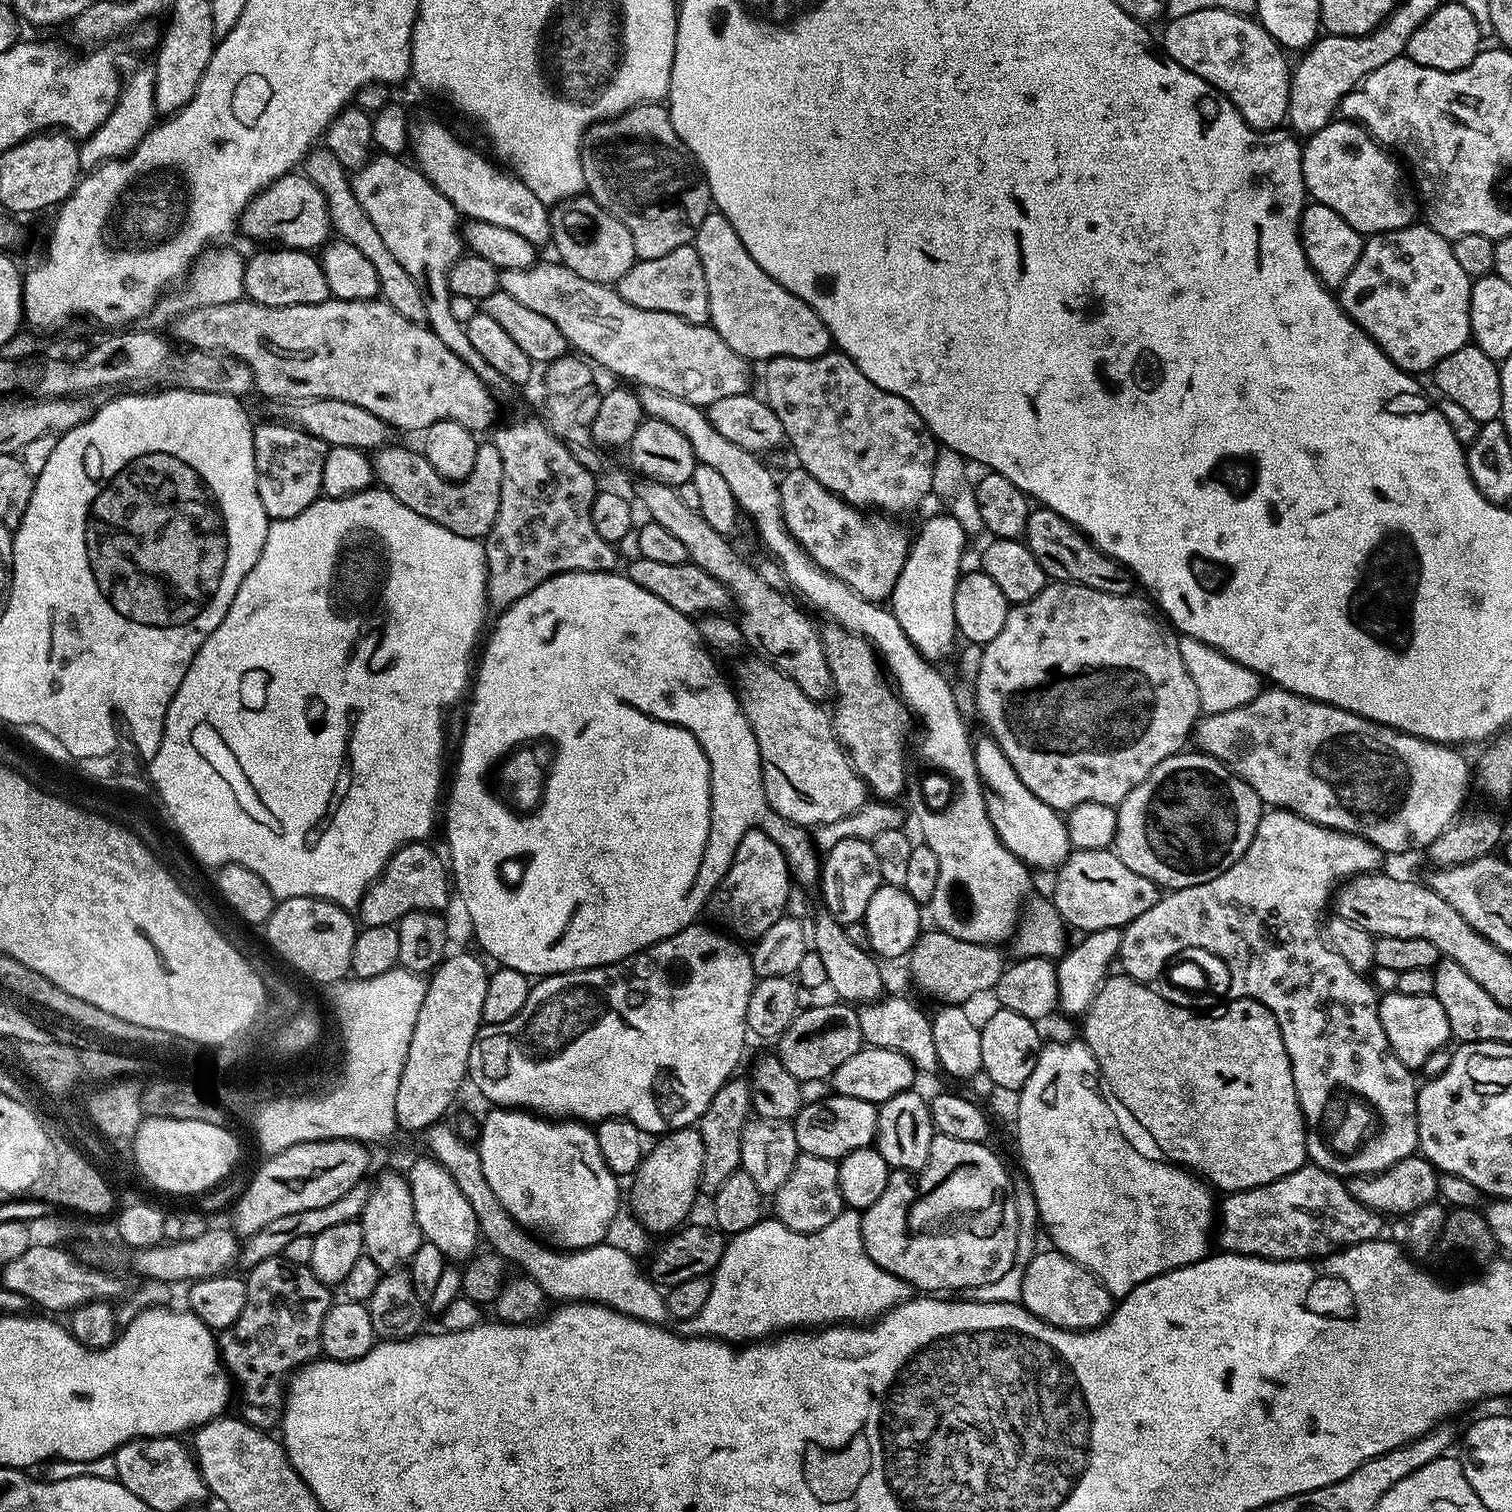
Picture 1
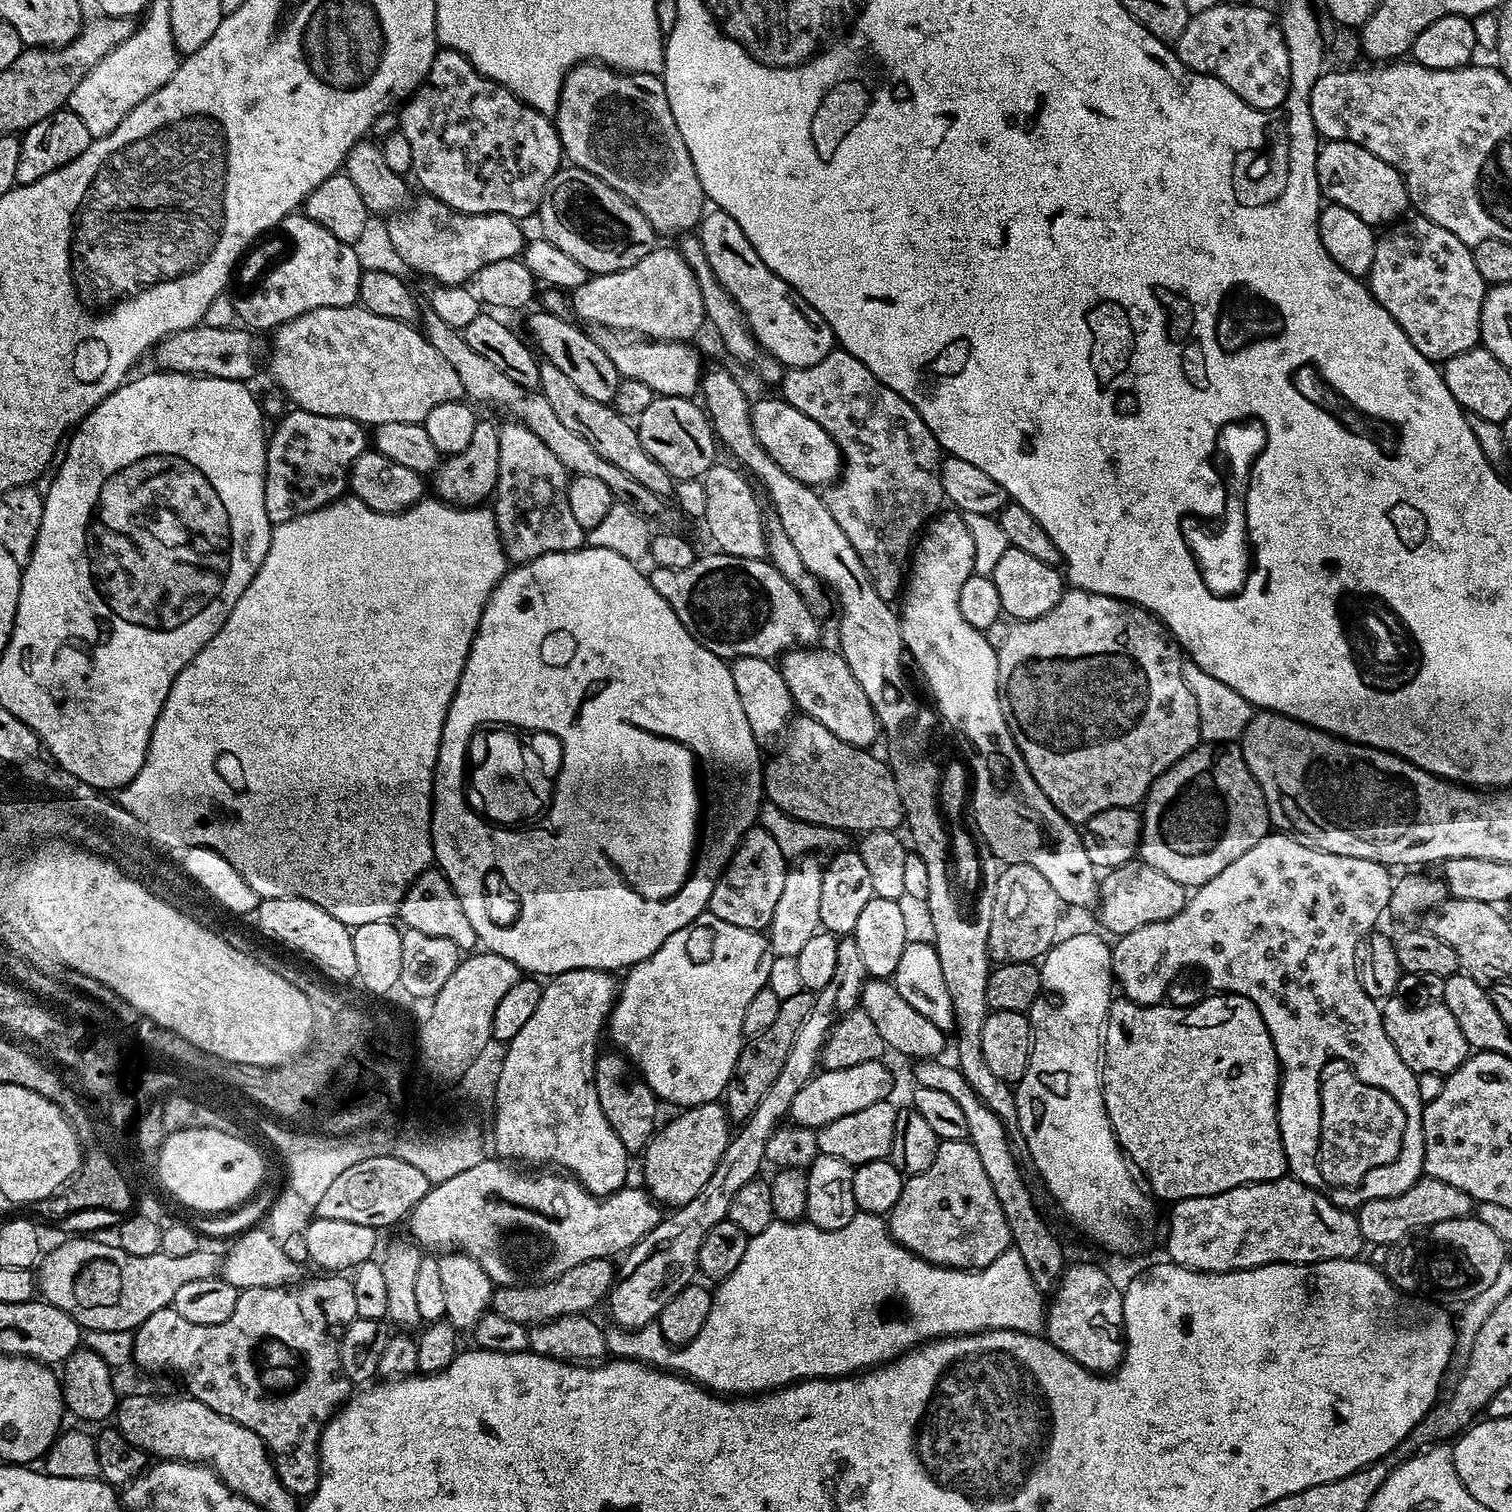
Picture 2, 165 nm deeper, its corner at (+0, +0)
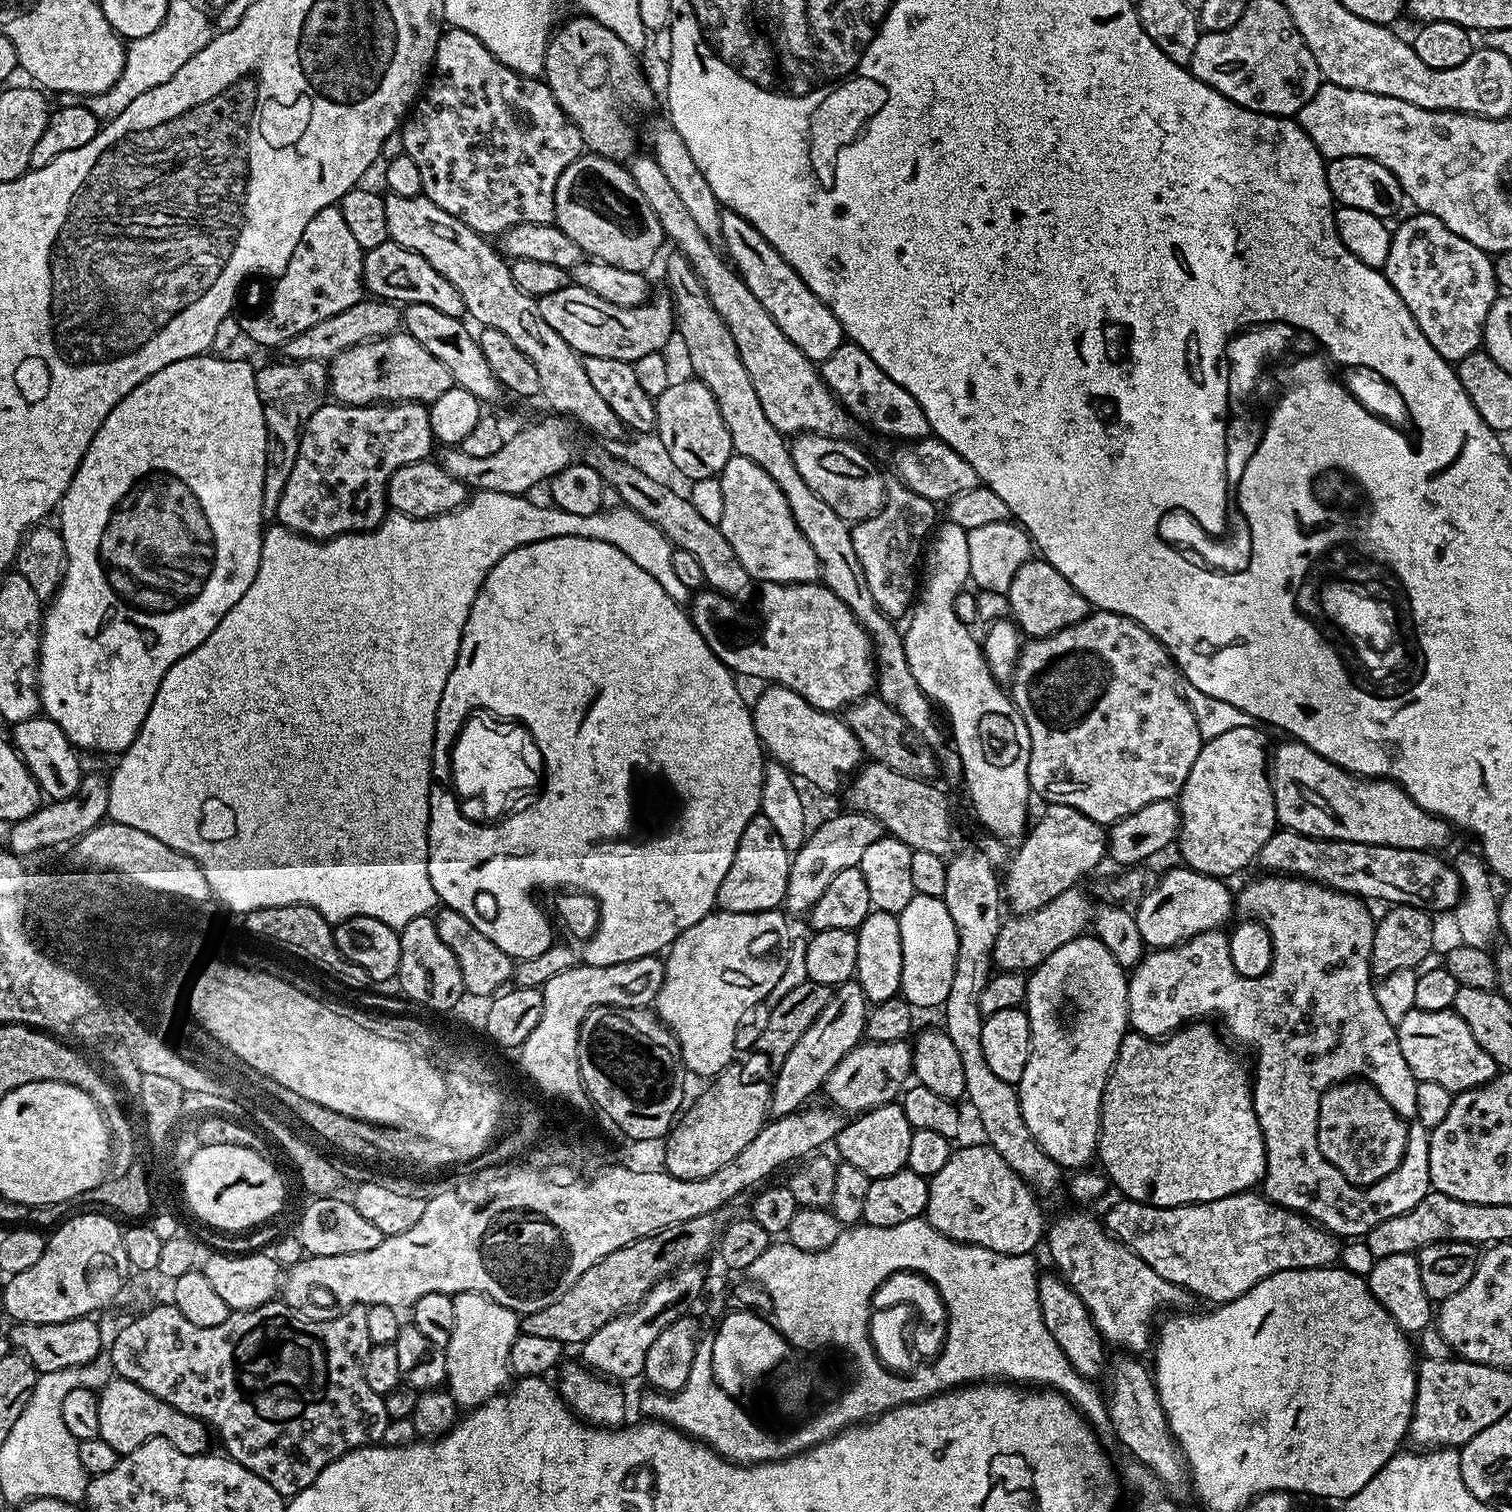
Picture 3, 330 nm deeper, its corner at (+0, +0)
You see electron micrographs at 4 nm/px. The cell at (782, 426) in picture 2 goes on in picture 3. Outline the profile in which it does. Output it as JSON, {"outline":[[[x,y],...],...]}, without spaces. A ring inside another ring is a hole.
{"outline":[[[800,434],[791,441],[790,447],[794,466],[798,466],[798,474],[802,474],[806,486],[810,486],[834,514],[849,522],[859,522],[877,516],[884,508],[886,480],[880,477],[871,458],[852,442],[848,438],[835,440],[833,436]]]}

